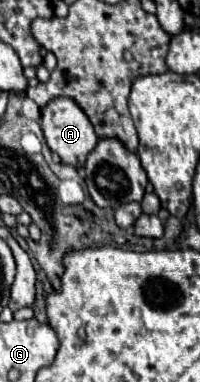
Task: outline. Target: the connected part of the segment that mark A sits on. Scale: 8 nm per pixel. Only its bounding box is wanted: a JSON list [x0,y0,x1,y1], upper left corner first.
[39,97,99,169]

